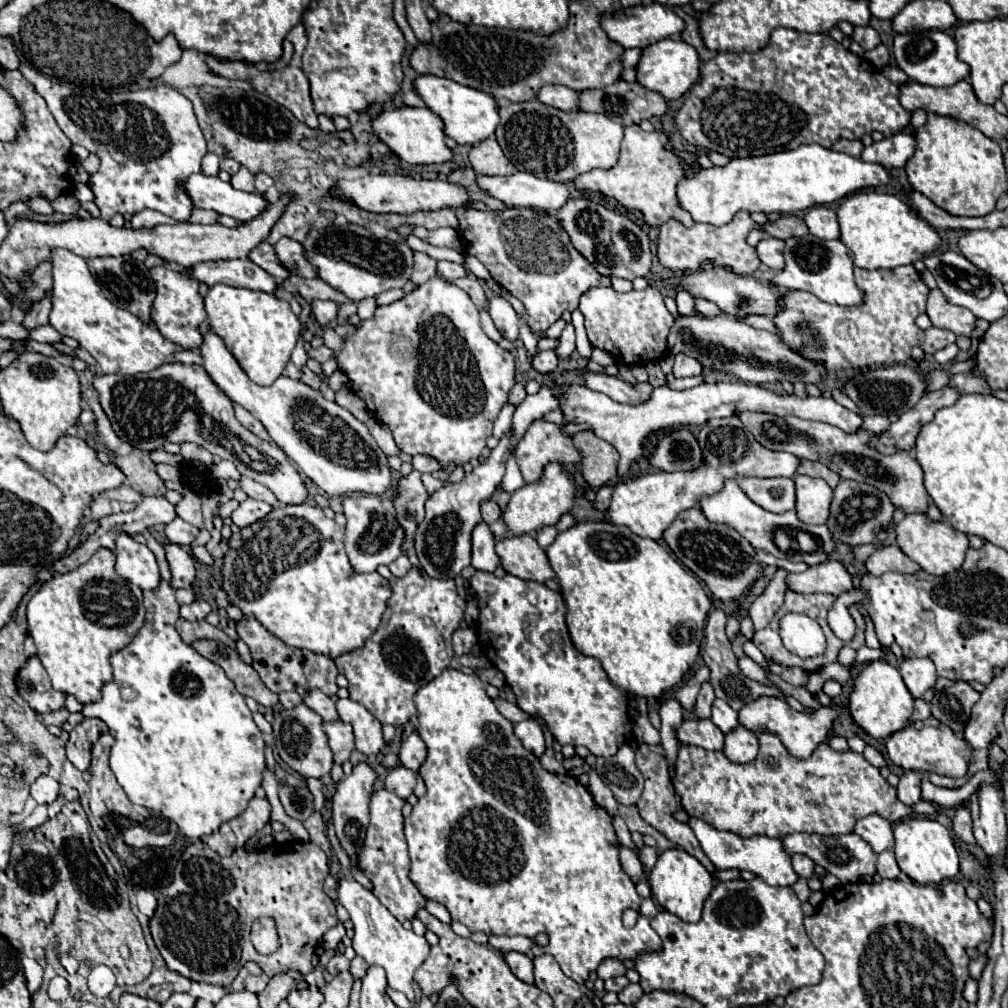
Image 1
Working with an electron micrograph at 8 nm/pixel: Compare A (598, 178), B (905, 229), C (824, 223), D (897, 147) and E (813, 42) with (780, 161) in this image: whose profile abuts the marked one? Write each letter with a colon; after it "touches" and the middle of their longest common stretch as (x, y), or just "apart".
A: touches (679, 205)
B: touches (856, 191)
C: touches (816, 205)
D: touches (875, 162)
E: touches (782, 150)

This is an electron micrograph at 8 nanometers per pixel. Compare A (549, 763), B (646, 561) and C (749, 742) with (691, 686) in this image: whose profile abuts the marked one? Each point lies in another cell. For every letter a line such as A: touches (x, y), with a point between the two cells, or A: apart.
A: apart
B: touches (682, 682)
C: apart

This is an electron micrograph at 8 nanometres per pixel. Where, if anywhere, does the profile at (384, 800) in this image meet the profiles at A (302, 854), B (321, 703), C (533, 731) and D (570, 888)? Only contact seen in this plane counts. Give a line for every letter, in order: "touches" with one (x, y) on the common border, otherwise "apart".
A: apart
B: apart
C: apart
D: touches (410, 863)

